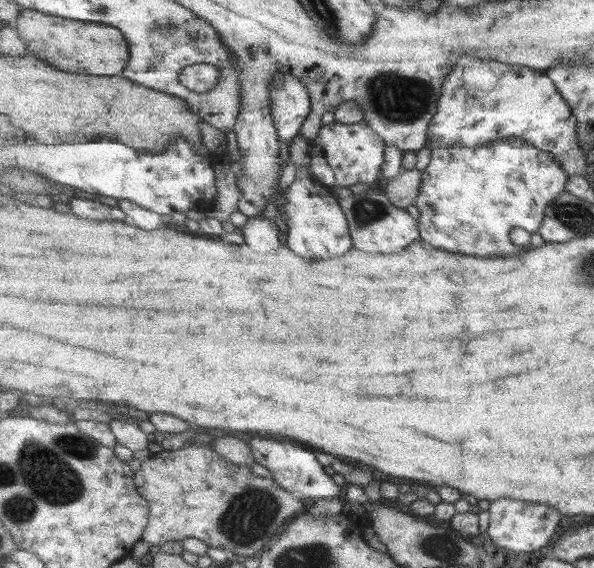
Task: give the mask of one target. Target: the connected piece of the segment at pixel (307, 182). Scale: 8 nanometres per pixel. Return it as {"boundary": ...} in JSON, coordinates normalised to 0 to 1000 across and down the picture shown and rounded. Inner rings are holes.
{"boundary":[[[524,298],[500,305],[498,317],[466,350],[471,380],[483,391],[488,435],[515,456],[556,456],[596,438],[594,410],[576,347],[535,317]]]}

